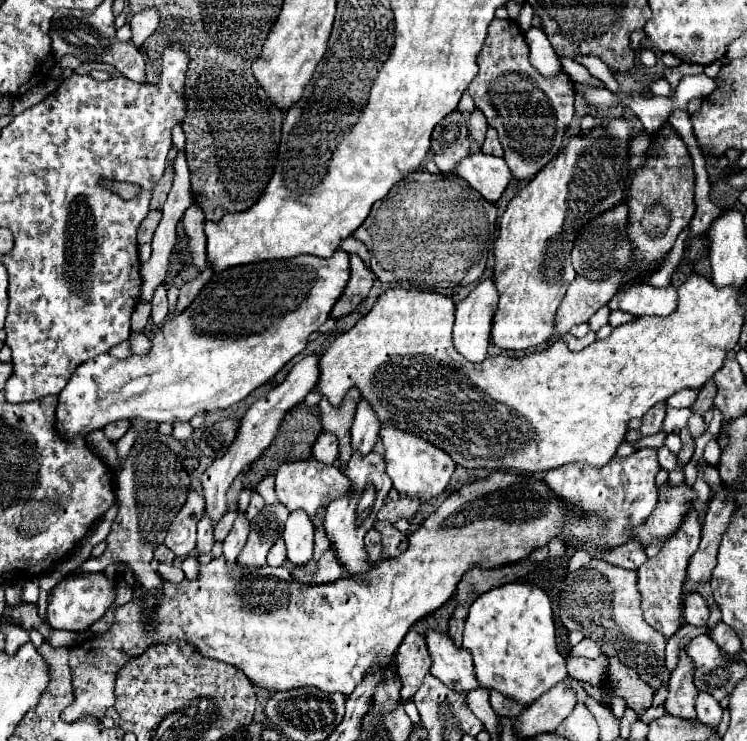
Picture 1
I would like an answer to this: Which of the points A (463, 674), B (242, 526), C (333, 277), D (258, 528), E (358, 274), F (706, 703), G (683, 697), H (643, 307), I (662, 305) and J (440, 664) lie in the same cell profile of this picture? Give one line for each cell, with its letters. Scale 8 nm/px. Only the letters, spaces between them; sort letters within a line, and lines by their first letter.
A J
B
C
D
E
F
G
H I

